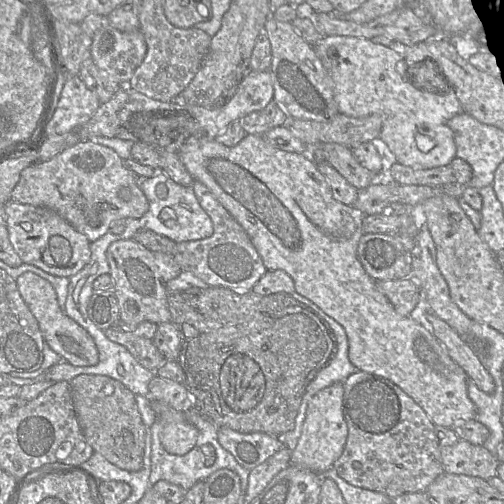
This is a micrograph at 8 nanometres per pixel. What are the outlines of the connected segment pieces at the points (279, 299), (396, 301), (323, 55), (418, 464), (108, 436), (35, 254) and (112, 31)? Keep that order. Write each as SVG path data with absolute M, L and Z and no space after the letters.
M193 287L169 293L167 303L171 313L171 322L177 327L180 335L181 349L176 361L182 369L184 385L192 397L192 409L218 428L227 427L242 433L263 432L274 436L288 432L294 427L294 421L308 384L334 353L343 355L343 336L347 336L343 327L313 302L308 301L302 304L288 293L259 295L248 290L233 290L224 287Z
M411 277L376 281L376 286L401 316L409 316L422 298L421 289Z
M325 36L322 37L316 44L313 45L315 53L321 60L323 66L330 74L333 83L334 83L334 99L338 107L338 112L350 117L360 118L369 116L372 114L379 114L382 116L382 130L379 135L379 138L385 143L387 149L391 154L396 158L396 161L405 166L413 167L415 169L429 169L439 166L446 166L452 162L456 157L456 144L454 140L454 134L450 127L448 126L448 121L455 115L464 112L463 108L456 96L455 90L449 86L449 83L445 77L440 76L437 80L441 83L442 87L428 87L421 88L418 86L418 83L415 80L415 71L419 71L420 68L416 67L414 69L414 74L411 65L407 64L403 57L403 48L402 52L396 52L389 47L383 46L378 43L374 43L370 39L366 38L357 38L357 37L348 37L348 36Z
M357 371L344 381L343 414L348 437L341 456L334 462L337 474L348 483L393 499L402 494L424 491L444 473L435 425L425 411L390 380L368 372Z
M78 375L69 384L79 427L93 451L123 470L140 470L145 448L145 425L135 395L118 380L104 375Z
M9 201L5 206L9 240L26 264L59 277L71 277L90 260L91 242L56 212L29 204Z
M106 21L92 37L90 56L99 70L125 86L143 62L147 44L140 30L121 32Z

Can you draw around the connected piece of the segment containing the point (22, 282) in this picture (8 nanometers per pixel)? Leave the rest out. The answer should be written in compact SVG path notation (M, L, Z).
M32 272L22 273L16 280L21 298L38 322L44 341L61 356L62 360L74 366L94 366L99 354L92 337L78 323L66 315L57 302L56 292L47 280Z

